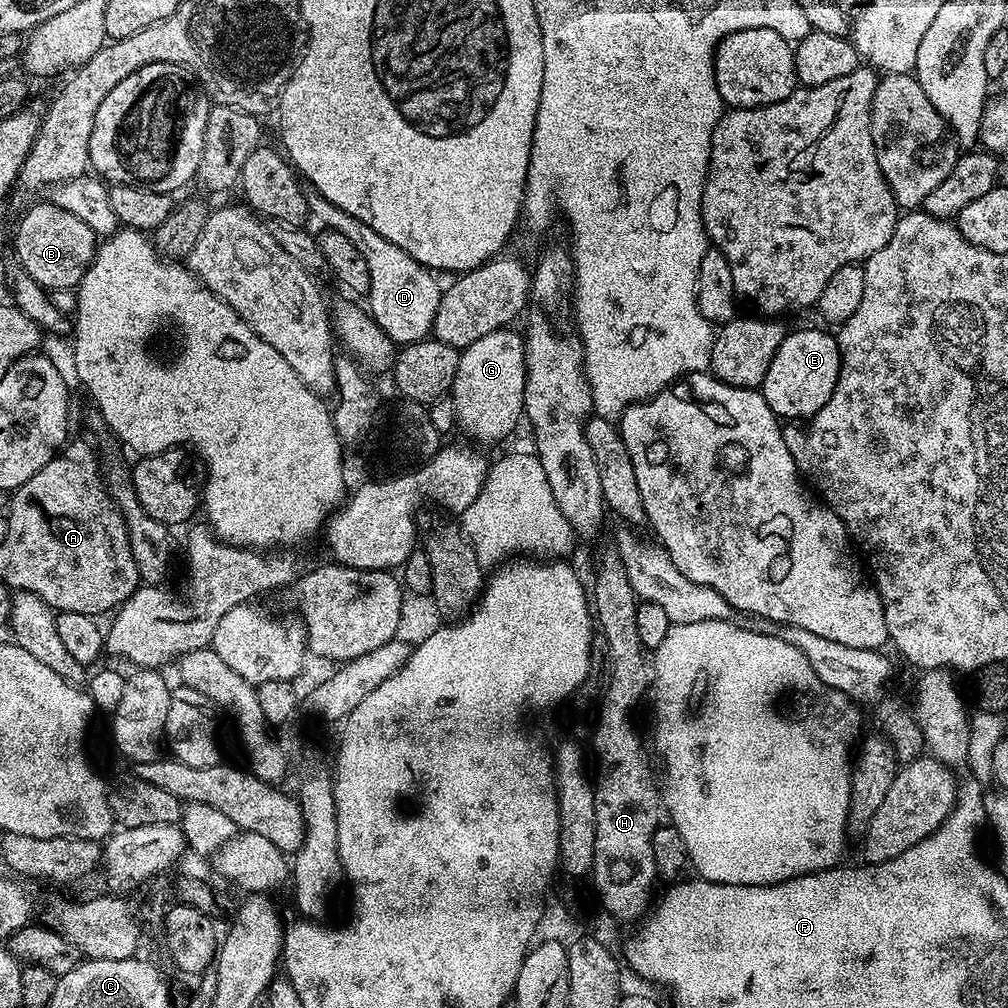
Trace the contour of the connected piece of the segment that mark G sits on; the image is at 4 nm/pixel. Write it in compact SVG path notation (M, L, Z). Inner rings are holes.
M501 330L486 334L486 338L478 338L478 342L470 342L461 351L458 358L458 374L454 374L450 399L456 411L456 424L468 436L481 440L484 444L492 444L495 440L504 440L520 424L524 413L524 338L519 331Z

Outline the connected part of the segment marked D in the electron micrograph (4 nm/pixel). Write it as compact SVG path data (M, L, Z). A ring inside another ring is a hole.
M309 187L304 193L308 203L309 213L324 223L325 229L346 234L354 246L366 258L366 266L370 266L370 286L366 293L367 307L370 315L385 334L398 346L413 344L425 339L432 331L434 314L438 310L438 302L442 295L442 284L435 280L433 273L419 264L406 250L394 246L394 242L386 242L382 234L374 234L366 222L346 214L341 208L336 208L329 200L324 198L318 189Z

